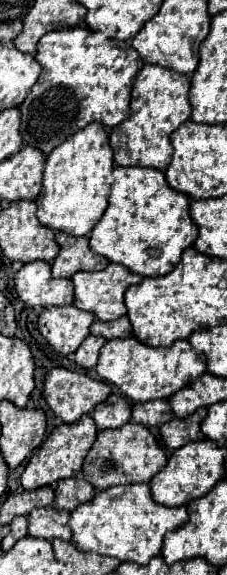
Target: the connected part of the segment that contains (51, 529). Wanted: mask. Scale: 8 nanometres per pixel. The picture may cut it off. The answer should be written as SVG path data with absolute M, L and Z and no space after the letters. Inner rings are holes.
M53 507L47 509L33 509L27 517L27 535L29 537L39 537L39 539L63 539L71 541L71 531L69 531L69 513L67 511L57 511Z

